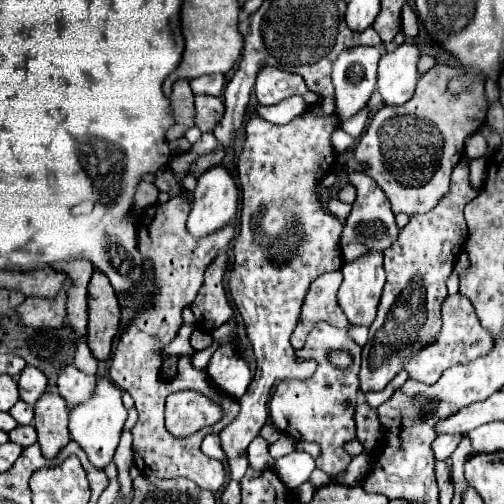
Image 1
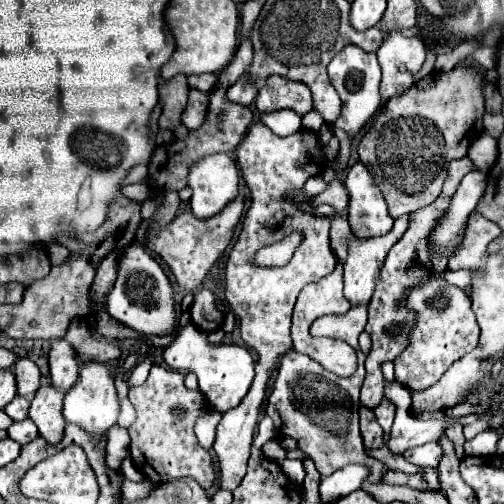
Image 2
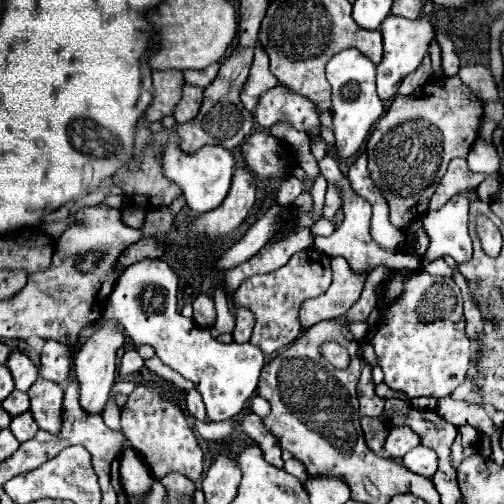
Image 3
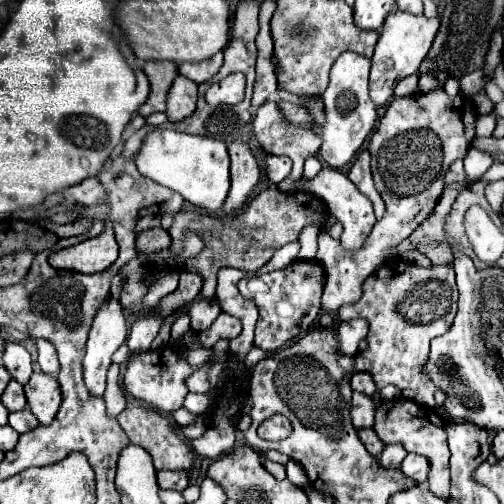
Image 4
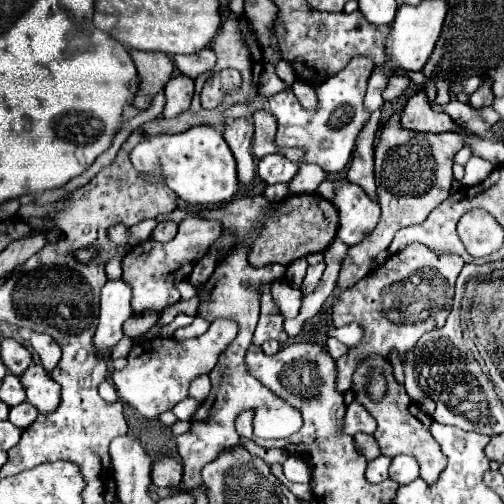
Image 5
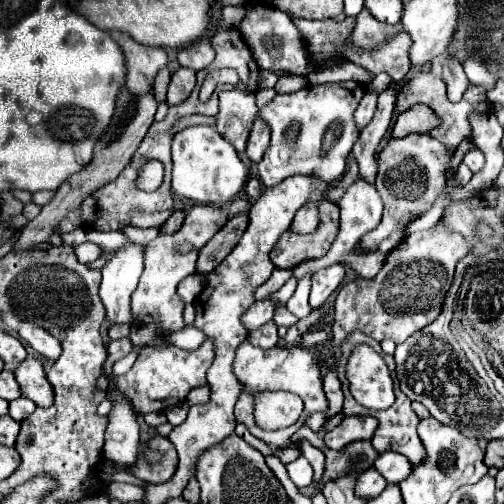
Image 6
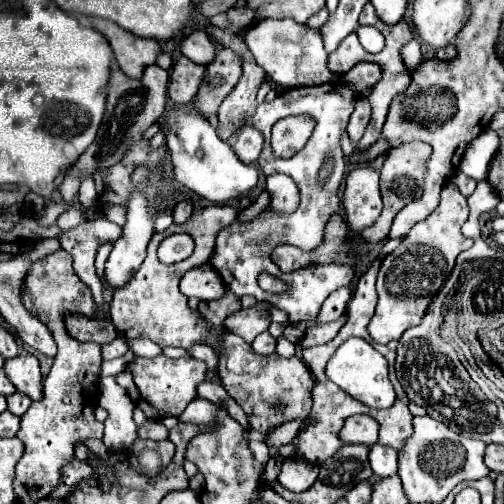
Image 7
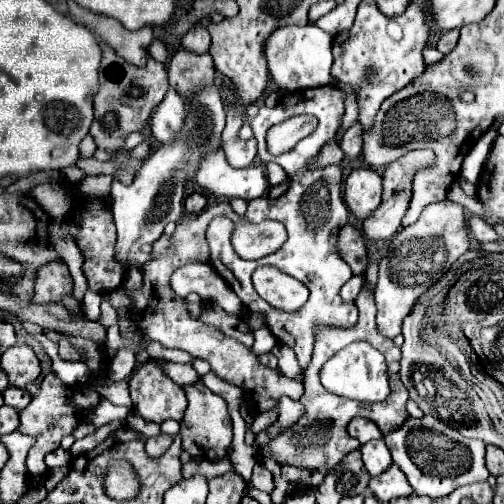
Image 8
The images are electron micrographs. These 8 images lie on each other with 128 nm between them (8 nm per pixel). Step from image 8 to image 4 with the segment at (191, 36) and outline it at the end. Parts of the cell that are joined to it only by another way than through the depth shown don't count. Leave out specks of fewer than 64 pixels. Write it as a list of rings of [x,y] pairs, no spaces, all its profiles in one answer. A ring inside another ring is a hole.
[[[218,52],[216,56],[210,56],[208,60],[200,60],[196,64],[180,64],[178,70],[180,70],[182,76],[200,84],[200,82],[210,80],[218,72],[220,66],[222,66],[222,52]]]

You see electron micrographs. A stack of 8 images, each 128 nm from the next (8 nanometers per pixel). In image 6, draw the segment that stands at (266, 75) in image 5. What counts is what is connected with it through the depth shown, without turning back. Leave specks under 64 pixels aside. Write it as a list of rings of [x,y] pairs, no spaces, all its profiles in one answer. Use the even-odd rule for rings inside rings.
[[[280,76],[274,90],[278,94],[284,94],[284,92],[294,92],[294,90],[300,90],[308,86],[308,80],[306,78],[298,78],[298,76]]]

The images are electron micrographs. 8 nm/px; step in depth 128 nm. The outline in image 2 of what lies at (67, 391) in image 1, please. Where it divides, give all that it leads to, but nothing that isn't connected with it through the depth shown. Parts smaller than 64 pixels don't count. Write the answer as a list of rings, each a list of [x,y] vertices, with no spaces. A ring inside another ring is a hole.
[[[54,340],[50,346],[48,364],[50,364],[52,386],[70,390],[78,380],[78,370],[80,370],[76,348],[66,340]]]

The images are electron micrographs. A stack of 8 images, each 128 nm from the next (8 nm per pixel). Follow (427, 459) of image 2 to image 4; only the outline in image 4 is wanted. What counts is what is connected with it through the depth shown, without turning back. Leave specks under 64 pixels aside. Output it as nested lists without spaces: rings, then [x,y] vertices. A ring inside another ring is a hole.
[[[408,454],[404,458],[404,462],[400,464],[400,470],[404,472],[404,476],[422,484],[422,482],[426,482],[426,476],[428,476],[428,460],[420,454]]]

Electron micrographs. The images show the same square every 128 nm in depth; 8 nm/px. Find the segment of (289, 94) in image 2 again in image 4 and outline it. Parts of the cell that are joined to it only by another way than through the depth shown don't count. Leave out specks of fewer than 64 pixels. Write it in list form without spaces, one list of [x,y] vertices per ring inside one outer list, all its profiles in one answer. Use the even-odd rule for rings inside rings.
[[[268,100],[266,104],[262,104],[262,106],[256,110],[252,124],[254,124],[254,136],[256,136],[258,144],[262,146],[262,150],[264,150],[266,154],[284,154],[284,156],[288,156],[288,158],[292,160],[293,167],[290,175],[280,182],[277,187],[281,192],[293,192],[294,182],[302,178],[304,160],[306,160],[308,156],[314,156],[314,154],[318,152],[322,140],[320,140],[316,134],[312,134],[310,130],[292,128],[290,124],[286,124],[284,118],[282,118],[282,114],[280,114],[280,110],[278,110],[278,106],[276,106],[272,100]]]

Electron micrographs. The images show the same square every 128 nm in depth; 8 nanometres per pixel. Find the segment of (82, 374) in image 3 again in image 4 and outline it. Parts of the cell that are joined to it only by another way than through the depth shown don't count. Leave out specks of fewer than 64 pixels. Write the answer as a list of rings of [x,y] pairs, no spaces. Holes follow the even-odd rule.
[[[110,296],[94,318],[84,356],[84,382],[94,396],[106,392],[106,370],[112,364],[112,354],[126,342],[126,336],[124,310],[120,302]]]

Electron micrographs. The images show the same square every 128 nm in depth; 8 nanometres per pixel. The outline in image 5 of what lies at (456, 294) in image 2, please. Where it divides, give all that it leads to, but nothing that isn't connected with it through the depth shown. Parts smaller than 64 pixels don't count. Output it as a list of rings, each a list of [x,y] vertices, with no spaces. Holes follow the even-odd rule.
[[[412,242],[402,252],[388,256],[382,266],[372,270],[352,288],[340,292],[332,306],[334,326],[356,322],[362,326],[364,336],[358,346],[348,348],[348,354],[336,358],[336,390],[342,394],[350,390],[352,372],[362,358],[370,354],[388,356],[388,352],[396,348],[404,362],[404,352],[414,348],[424,332],[442,326],[450,314],[454,282],[462,266],[464,260],[458,254],[436,254],[420,242]]]

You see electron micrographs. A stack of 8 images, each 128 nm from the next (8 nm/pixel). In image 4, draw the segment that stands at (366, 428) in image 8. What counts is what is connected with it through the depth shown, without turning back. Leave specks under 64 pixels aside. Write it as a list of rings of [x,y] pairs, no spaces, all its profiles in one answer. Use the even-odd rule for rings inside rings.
[[[354,392],[350,416],[352,416],[352,424],[354,424],[356,430],[360,430],[360,428],[372,428],[374,426],[374,406],[372,404],[374,402],[372,402],[370,396]]]

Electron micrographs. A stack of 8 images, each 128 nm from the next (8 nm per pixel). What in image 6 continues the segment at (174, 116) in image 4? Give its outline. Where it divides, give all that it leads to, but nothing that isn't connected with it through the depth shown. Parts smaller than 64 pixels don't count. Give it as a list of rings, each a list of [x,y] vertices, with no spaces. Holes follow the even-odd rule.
[[[180,66],[172,74],[172,80],[170,80],[170,86],[168,86],[168,104],[184,102],[190,96],[194,86],[196,86],[196,72]]]

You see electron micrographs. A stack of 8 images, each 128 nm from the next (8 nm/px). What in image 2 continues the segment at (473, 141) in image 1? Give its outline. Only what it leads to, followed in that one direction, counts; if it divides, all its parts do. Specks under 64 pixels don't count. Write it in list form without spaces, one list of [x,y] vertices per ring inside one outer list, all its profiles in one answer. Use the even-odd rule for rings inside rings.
[[[480,136],[476,144],[468,150],[468,158],[474,162],[474,168],[480,172],[488,172],[496,158],[498,158],[498,148],[496,140],[492,136]]]

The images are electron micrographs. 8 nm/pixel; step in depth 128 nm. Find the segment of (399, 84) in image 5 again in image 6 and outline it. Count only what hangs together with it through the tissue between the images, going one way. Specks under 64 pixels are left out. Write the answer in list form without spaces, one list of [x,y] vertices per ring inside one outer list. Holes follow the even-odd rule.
[[[378,74],[378,76],[372,78],[372,82],[366,84],[366,90],[368,90],[368,92],[376,92],[376,94],[380,94],[390,82],[392,82],[392,78],[390,78],[388,74]]]

